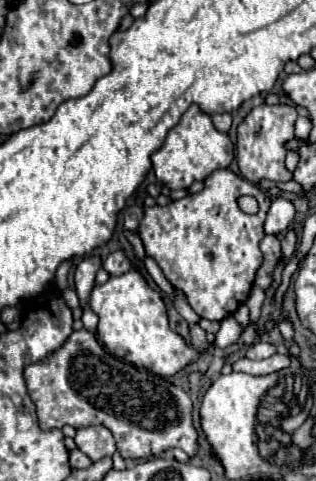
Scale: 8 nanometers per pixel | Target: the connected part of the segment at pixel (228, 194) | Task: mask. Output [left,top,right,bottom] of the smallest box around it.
[139,168,271,322]

